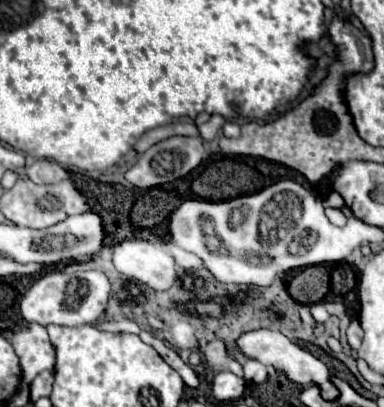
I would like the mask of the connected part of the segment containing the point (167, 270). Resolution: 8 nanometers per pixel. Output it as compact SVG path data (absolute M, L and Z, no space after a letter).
M128 239L114 247L114 267L127 280L141 281L154 291L168 291L176 283L176 261L160 245Z

